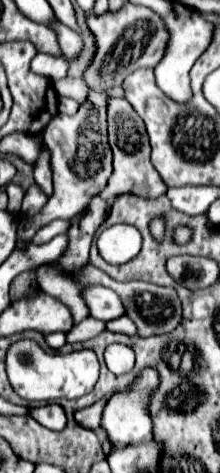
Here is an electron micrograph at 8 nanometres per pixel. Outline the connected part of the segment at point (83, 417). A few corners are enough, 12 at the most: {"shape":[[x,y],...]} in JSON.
{"shape":[[110,400],[82,408],[74,414],[76,422],[96,432],[100,428],[102,410]]}

